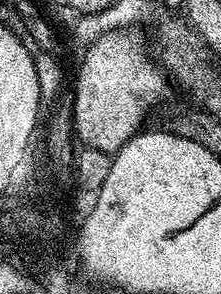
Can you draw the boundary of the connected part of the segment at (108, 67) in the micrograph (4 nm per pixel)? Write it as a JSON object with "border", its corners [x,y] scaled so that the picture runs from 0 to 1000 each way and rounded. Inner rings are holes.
{"border":[[[543,102],[489,109],[452,133],[421,139],[389,163],[376,218],[357,228],[357,259],[339,269],[339,330],[326,398],[335,405],[335,469],[376,500],[416,500],[457,520],[516,531],[561,493],[652,442],[683,374],[756,323],[760,259],[697,197],[665,190],[665,160],[629,139],[624,102]]]}

